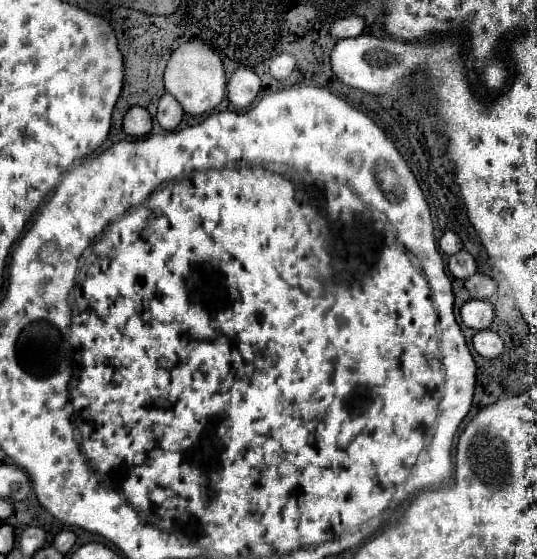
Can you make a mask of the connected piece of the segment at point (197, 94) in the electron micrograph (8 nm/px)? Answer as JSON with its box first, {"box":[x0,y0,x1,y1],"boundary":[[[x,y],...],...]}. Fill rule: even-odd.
{"box":[164,41,226,115],"boundary":[[[188,41],[172,53],[164,73],[164,85],[166,85],[166,91],[176,97],[176,101],[182,105],[182,109],[188,115],[210,113],[220,105],[220,101],[226,95],[224,65],[220,57],[202,41]]]}

